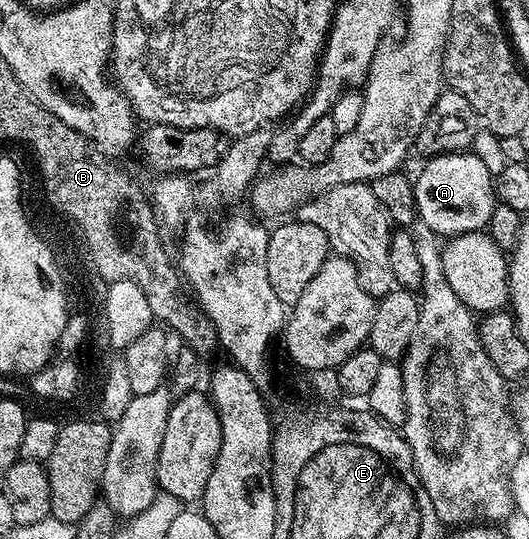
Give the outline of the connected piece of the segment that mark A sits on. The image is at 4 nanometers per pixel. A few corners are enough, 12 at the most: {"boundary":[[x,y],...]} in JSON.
{"boundary":[[472,152],[435,154],[417,218],[448,240],[485,230],[495,177]]}

